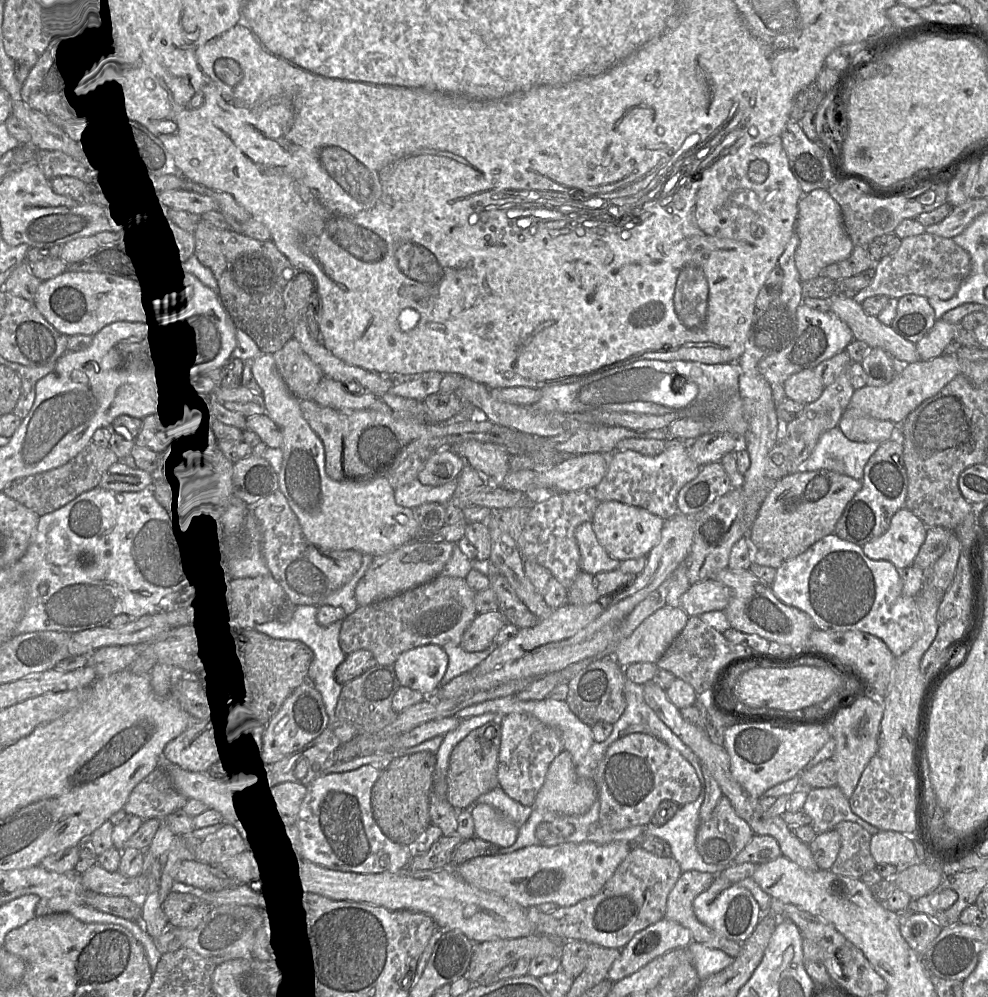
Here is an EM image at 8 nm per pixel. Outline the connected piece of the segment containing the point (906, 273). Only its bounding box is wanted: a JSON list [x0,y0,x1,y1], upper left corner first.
[853,233,971,303]

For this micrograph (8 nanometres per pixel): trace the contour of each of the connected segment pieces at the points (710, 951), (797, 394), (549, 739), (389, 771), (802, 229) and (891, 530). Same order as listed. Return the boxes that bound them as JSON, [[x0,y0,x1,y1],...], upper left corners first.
[[688,941,735,981],[784,369,824,405],[498,713,564,807],[371,752,436,847],[795,189,854,282],[861,507,926,571]]

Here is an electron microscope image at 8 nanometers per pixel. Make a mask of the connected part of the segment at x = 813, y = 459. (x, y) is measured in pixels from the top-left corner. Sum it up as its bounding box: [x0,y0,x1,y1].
[800,426,879,480]

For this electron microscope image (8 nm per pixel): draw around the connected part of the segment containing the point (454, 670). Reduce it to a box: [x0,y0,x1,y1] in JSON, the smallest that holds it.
[441,644,493,685]

